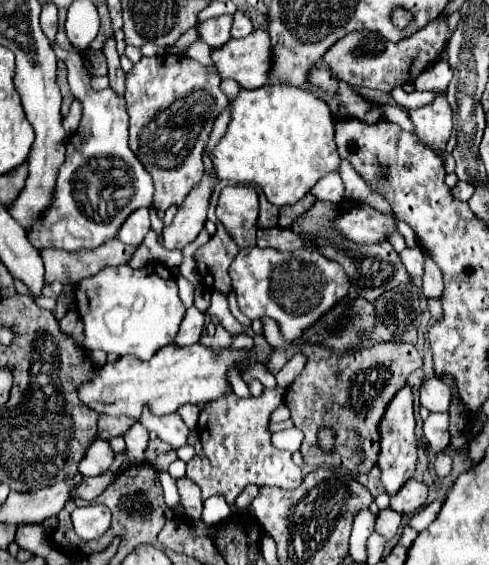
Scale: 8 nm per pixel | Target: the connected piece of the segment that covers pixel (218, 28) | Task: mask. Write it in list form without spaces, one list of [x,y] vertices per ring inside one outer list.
[[[219,16],[219,18],[203,20],[197,26],[199,40],[203,40],[211,50],[217,50],[231,40],[231,24],[233,24],[233,16]]]

